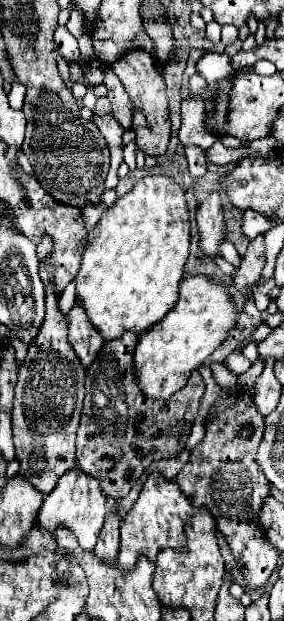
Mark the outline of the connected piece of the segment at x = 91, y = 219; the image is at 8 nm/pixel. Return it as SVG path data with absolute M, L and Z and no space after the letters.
M86 204L84 206L84 218L86 218L86 226L88 226L88 230L92 230L96 224L98 224L98 220L102 218L102 206L100 204Z

